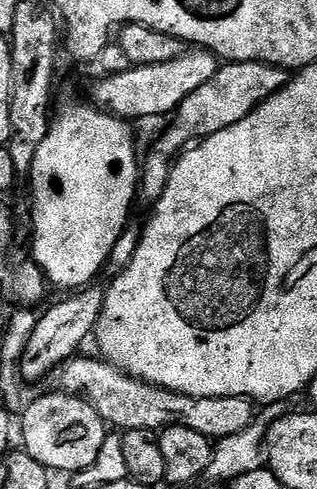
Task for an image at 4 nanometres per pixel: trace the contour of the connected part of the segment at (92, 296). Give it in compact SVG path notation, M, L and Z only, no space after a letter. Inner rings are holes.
M83 289L78 292L76 299L67 299L64 303L55 303L47 312L40 314L36 321L36 328L29 338L28 347L20 361L19 374L24 380L46 380L47 375L54 367L61 365L67 359L76 358L79 346L86 339L92 338L94 329L103 314L104 292Z

